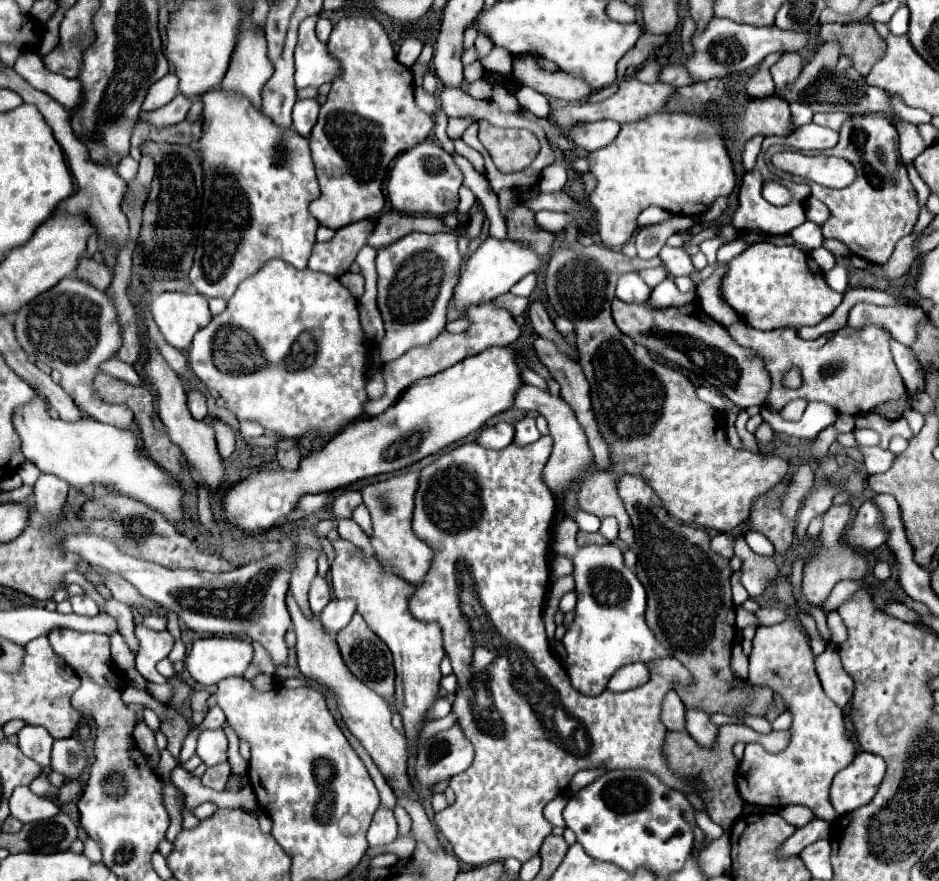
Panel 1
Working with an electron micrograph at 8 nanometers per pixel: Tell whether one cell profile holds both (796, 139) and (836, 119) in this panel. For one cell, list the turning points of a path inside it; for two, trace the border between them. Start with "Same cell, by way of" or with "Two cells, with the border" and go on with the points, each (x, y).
Two cells, with the border (813, 122), (815, 122), (817, 125), (822, 125), (823, 127), (829, 128), (830, 130), (839, 132)

